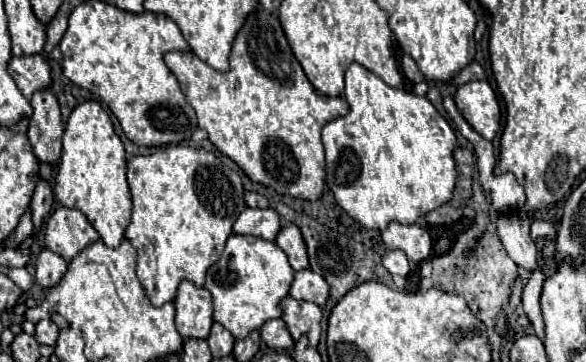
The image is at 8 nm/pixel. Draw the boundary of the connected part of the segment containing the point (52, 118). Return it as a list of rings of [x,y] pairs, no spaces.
[[[39,90],[31,98],[33,116],[29,120],[29,142],[33,144],[33,154],[51,164],[53,168],[61,160],[61,136],[63,120],[57,98],[51,90]]]

